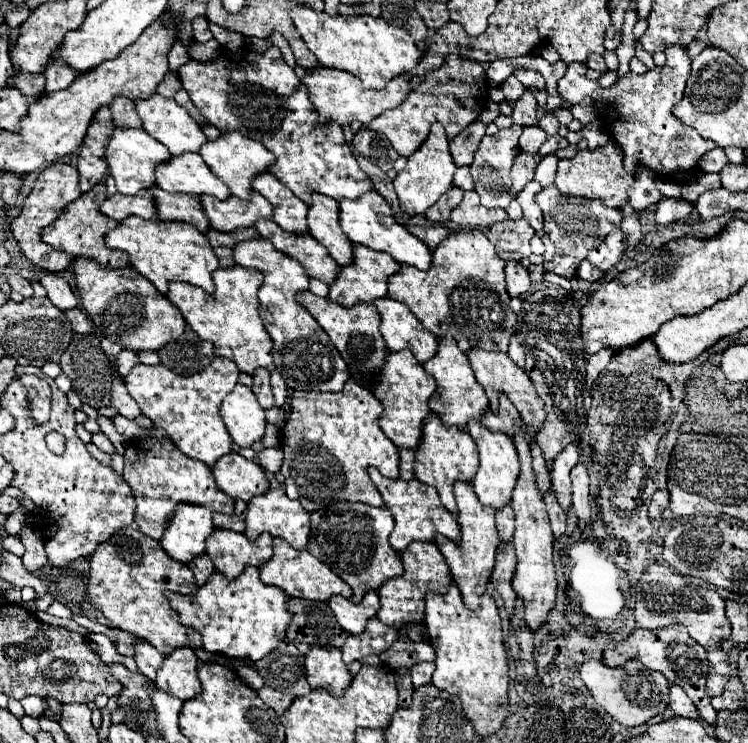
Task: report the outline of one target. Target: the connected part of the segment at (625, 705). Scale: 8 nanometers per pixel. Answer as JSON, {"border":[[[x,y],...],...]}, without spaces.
{"border":[[[589,659],[579,667],[579,675],[591,697],[625,727],[647,723],[651,717],[663,713],[669,703],[669,681],[659,671],[645,667],[637,659],[627,661],[623,667],[607,667],[597,659]]]}

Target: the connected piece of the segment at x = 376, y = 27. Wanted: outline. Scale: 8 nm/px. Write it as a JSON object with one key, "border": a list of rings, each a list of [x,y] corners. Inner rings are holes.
{"border":[[[295,5],[289,11],[301,39],[313,51],[323,67],[335,67],[357,75],[367,87],[381,89],[385,83],[401,73],[413,73],[415,63],[421,59],[421,51],[403,27],[389,25],[383,17],[371,15],[337,15],[329,17],[309,5]]]}

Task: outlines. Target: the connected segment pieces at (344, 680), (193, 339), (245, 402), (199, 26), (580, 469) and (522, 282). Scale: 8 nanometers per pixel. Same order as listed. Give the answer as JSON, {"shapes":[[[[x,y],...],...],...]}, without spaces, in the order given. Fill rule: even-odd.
{"shapes":[[[[311,645],[305,655],[305,671],[311,689],[327,687],[337,697],[351,683],[351,673],[341,659],[339,649],[325,649],[319,645]]],[[[185,327],[177,341],[167,343],[159,351],[161,363],[179,375],[195,375],[203,371],[215,357],[215,345],[195,335],[191,327]]],[[[237,383],[235,389],[223,399],[219,415],[239,447],[251,447],[263,437],[265,411],[259,407],[251,387]]],[[[195,17],[193,19],[193,37],[197,41],[209,41],[213,35],[209,31],[209,21],[205,17]]],[[[577,463],[571,471],[571,481],[573,481],[573,507],[575,507],[575,513],[579,519],[583,519],[587,525],[591,523],[589,519],[589,513],[591,513],[591,507],[589,507],[589,501],[587,501],[587,495],[589,495],[589,475],[587,475],[587,469],[583,463]]],[[[507,261],[505,275],[507,275],[507,293],[511,297],[521,297],[523,293],[527,293],[531,279],[527,269],[519,261]]]]}

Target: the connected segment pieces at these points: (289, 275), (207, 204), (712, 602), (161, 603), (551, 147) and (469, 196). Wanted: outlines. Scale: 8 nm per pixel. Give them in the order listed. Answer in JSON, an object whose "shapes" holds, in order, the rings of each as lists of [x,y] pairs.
{"shapes":[[[[249,239],[235,243],[233,247],[235,263],[243,267],[259,269],[265,277],[259,287],[259,307],[265,329],[273,341],[273,361],[275,371],[285,379],[291,389],[299,391],[341,391],[343,383],[349,377],[349,369],[339,355],[337,347],[331,343],[329,335],[321,329],[321,325],[295,301],[297,291],[305,291],[309,287],[309,277],[301,269],[299,261],[293,261],[273,245],[269,239]]],[[[257,191],[251,193],[251,199],[229,197],[221,201],[217,197],[205,195],[201,197],[201,205],[211,227],[215,227],[217,231],[235,231],[239,227],[251,227],[257,219],[269,219],[273,215],[271,203]]],[[[649,565],[647,571],[643,571],[639,583],[635,585],[635,609],[633,617],[637,627],[643,629],[657,629],[657,627],[669,627],[669,625],[685,625],[691,637],[705,647],[707,659],[709,659],[709,675],[707,675],[707,695],[717,697],[723,693],[723,687],[729,677],[729,659],[727,653],[721,649],[721,641],[729,637],[731,623],[725,615],[725,601],[707,587],[691,585],[685,577],[673,573],[667,565]]],[[[121,529],[109,541],[101,543],[91,555],[87,593],[91,603],[117,627],[143,637],[153,647],[201,647],[201,635],[179,621],[179,615],[163,595],[165,589],[175,593],[195,593],[197,585],[187,565],[173,561],[159,541],[145,537],[137,529]]],[[[549,135],[547,141],[541,145],[539,153],[541,155],[549,155],[549,153],[555,153],[557,149],[565,149],[567,145],[569,145],[569,141],[565,137],[561,137],[561,135]]],[[[465,191],[461,205],[451,211],[451,221],[461,225],[463,229],[487,229],[505,219],[507,219],[505,209],[483,207],[475,191]]]]}

